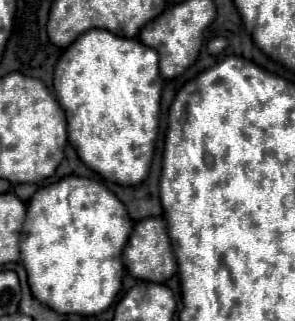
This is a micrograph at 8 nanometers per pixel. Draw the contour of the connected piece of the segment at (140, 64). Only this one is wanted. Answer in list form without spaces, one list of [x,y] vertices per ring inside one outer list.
[[[93,28],[79,36],[55,64],[53,88],[59,104],[67,114],[69,144],[77,150],[77,156],[83,160],[83,164],[99,172],[105,180],[135,186],[141,184],[149,174],[159,126],[159,98],[163,88],[157,62],[157,52],[143,46],[139,40],[121,38],[103,28]]]

